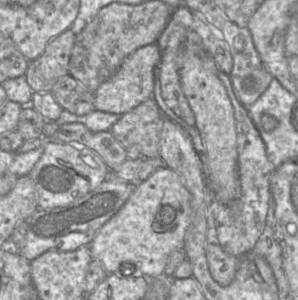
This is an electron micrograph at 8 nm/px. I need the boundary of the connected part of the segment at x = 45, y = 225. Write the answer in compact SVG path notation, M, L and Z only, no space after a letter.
M108 176L100 186L68 205L52 209L37 209L27 220L28 231L19 254L32 261L48 250L73 251L88 246L99 229L125 204L137 182L126 182Z

